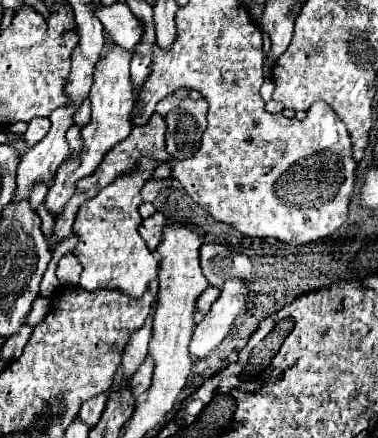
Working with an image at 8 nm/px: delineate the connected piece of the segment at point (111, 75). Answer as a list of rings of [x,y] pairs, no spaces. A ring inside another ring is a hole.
[[[115,46],[105,58],[101,58],[99,68],[93,74],[93,86],[91,86],[91,94],[89,94],[91,96],[91,120],[85,126],[81,126],[83,148],[75,156],[69,156],[63,162],[63,166],[59,166],[59,170],[55,172],[55,178],[49,186],[49,192],[45,196],[45,206],[53,216],[59,216],[59,212],[63,210],[67,200],[75,194],[77,182],[85,176],[91,176],[103,162],[103,156],[107,154],[107,150],[111,150],[117,142],[125,140],[133,128],[133,120],[131,120],[133,90],[131,90],[131,82],[129,82],[131,56],[133,56],[131,50],[121,50],[119,46]]]

